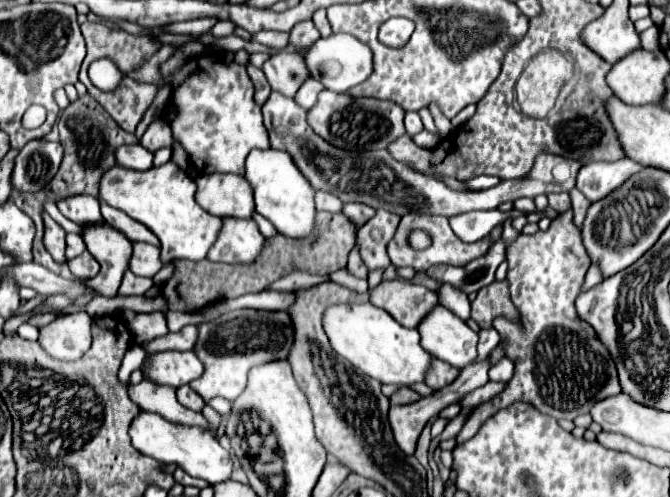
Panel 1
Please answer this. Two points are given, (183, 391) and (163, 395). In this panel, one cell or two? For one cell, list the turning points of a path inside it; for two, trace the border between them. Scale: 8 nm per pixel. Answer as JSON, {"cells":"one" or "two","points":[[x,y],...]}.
{"cells":"two","points":[[176,389],[178,402],[180,402],[182,406],[185,406],[186,408],[193,410],[194,412],[202,413]]}

